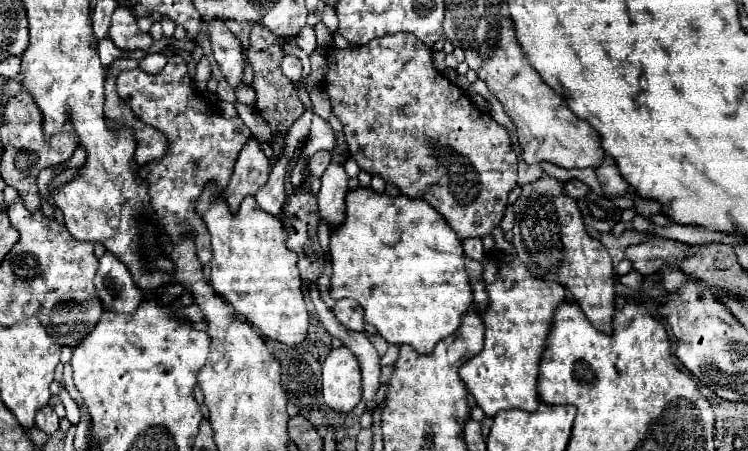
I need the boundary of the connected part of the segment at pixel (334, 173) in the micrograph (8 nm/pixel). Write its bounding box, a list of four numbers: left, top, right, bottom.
[318,164,348,226]

